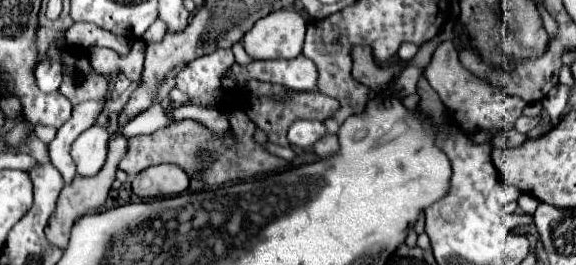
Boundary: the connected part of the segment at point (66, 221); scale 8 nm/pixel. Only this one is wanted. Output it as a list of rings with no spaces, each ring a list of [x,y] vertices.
[[[117,137],[109,143],[109,155],[107,155],[107,163],[103,165],[103,169],[95,175],[95,177],[75,177],[71,185],[65,185],[61,195],[59,195],[59,201],[57,201],[57,209],[53,213],[53,217],[49,219],[49,225],[45,229],[45,235],[47,235],[47,241],[51,245],[55,245],[57,249],[65,249],[67,247],[67,241],[69,241],[69,231],[73,227],[73,223],[87,215],[87,213],[93,213],[97,209],[101,209],[109,197],[109,189],[111,189],[111,183],[115,179],[115,171],[117,171],[117,163],[121,161],[121,157],[125,155],[127,151],[127,139],[125,137]]]

